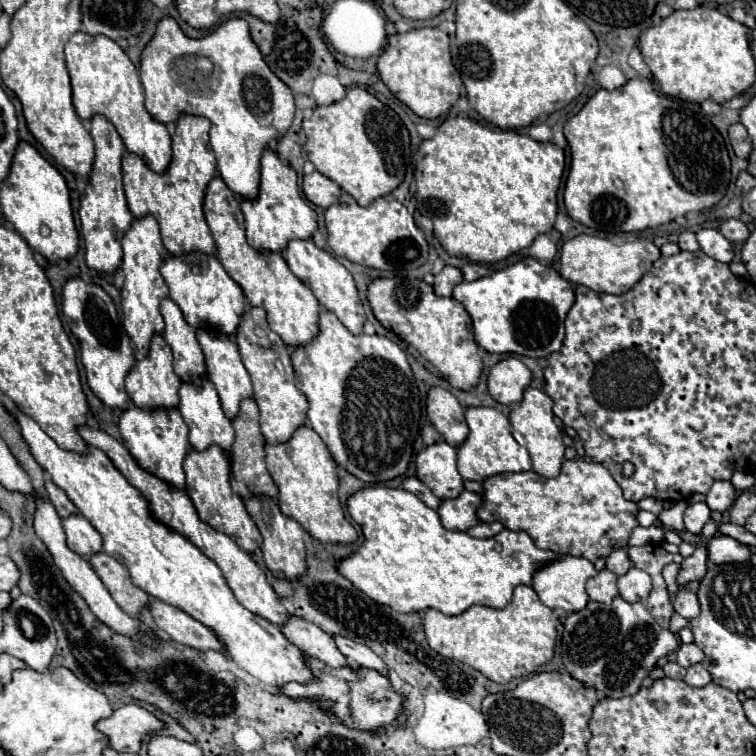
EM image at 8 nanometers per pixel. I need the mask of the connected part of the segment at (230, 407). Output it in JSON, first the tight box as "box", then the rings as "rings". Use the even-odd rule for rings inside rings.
{"box":[196,327,252,421],"rings":[[[206,327],[198,329],[196,335],[198,335],[198,343],[200,343],[200,347],[204,351],[204,357],[206,357],[208,379],[214,383],[214,387],[218,391],[218,397],[220,397],[220,403],[222,403],[222,409],[224,409],[226,417],[232,421],[238,415],[238,411],[240,411],[240,401],[252,397],[252,381],[250,381],[250,375],[244,369],[244,363],[240,359],[240,353],[238,353],[236,343],[228,335],[220,333],[216,329],[206,329]]]}

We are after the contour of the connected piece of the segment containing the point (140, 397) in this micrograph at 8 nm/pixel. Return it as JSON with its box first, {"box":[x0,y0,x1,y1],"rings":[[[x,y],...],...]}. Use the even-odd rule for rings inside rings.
{"box":[126,335,182,409],"rings":[[[156,335],[150,343],[150,353],[144,359],[136,361],[136,365],[128,373],[126,393],[128,393],[130,401],[140,409],[150,409],[150,407],[174,409],[174,407],[178,407],[178,401],[180,401],[178,399],[180,385],[182,385],[182,381],[174,373],[174,367],[172,367],[172,349],[168,347],[168,343],[160,335]]]}

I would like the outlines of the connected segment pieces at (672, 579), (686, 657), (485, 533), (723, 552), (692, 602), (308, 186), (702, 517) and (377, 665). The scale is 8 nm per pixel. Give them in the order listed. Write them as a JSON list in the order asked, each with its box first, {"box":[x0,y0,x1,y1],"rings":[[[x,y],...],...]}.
[{"box":[664,563,680,595],"rings":[[[670,563],[670,565],[664,567],[664,581],[666,581],[668,591],[670,591],[672,595],[678,591],[678,583],[676,583],[678,571],[680,571],[680,565],[678,565],[678,563]]]},{"box":[676,643,704,667],"rings":[[[682,643],[682,645],[678,647],[678,651],[676,651],[676,657],[678,657],[678,665],[690,667],[690,665],[694,665],[694,663],[702,663],[704,653],[702,653],[702,649],[696,647],[694,643],[690,643],[690,645],[684,645],[684,643]]]},{"box":[468,521,504,539],"rings":[[[494,521],[494,523],[478,523],[476,527],[468,529],[468,533],[470,533],[472,537],[484,539],[484,537],[494,537],[494,535],[500,533],[502,529],[504,529],[504,525],[500,525],[498,521]]]},{"box":[708,535,750,565],"rings":[[[714,535],[708,541],[708,559],[716,565],[722,563],[742,563],[750,559],[750,549],[728,535]]]},{"box":[674,591,700,619],"rings":[[[678,591],[674,597],[674,611],[684,619],[694,619],[700,615],[700,603],[696,593],[692,591]]]},{"box":[302,171,342,209],"rings":[[[314,171],[310,175],[304,175],[302,191],[304,191],[306,199],[320,209],[326,209],[326,207],[334,205],[342,195],[342,189],[318,171]]]},{"box":[684,503,710,533],"rings":[[[690,503],[684,511],[684,525],[690,533],[702,533],[704,523],[710,519],[710,509],[706,503]]]},{"box":[334,637,388,677],"rings":[[[334,637],[338,649],[348,657],[348,661],[352,661],[352,667],[366,667],[366,669],[374,669],[378,671],[380,675],[388,677],[388,667],[386,663],[376,655],[372,653],[372,649],[368,649],[366,645],[362,643],[354,643],[352,639],[346,639],[346,637]]]}]

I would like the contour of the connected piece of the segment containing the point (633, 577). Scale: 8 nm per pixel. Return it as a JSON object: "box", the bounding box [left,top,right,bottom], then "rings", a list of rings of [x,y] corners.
{"box":[618,567,652,603],"rings":[[[632,567],[626,575],[618,577],[618,589],[624,601],[630,601],[630,603],[646,601],[652,591],[652,579],[642,569]]]}

